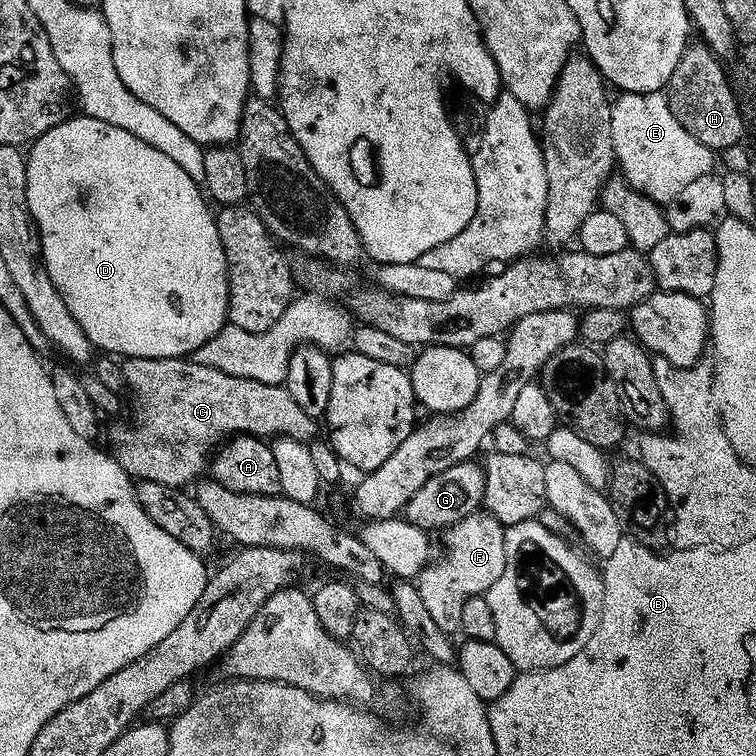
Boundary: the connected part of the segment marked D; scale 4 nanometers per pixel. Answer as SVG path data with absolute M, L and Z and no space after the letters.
M80 114L65 120L37 140L31 145L26 159L28 205L40 238L44 264L48 267L54 286L58 286L58 294L62 294L66 306L70 306L70 314L78 318L78 326L82 326L86 338L90 338L93 349L100 351L101 348L104 354L129 360L182 360L195 357L196 352L215 339L222 329L229 327L232 291L228 285L228 259L222 246L222 238L218 234L216 216L208 209L209 201L201 185L194 178L190 178L190 174L186 174L186 170L182 170L182 166L178 166L174 158L166 158L162 150L154 150L154 146L142 142L142 138L134 138L134 134L126 134L126 130L118 130L118 126L110 126L106 122L98 122Z

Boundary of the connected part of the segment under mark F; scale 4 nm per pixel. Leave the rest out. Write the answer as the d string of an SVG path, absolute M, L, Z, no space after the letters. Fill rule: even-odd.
M477 514L447 529L442 539L448 547L448 557L432 562L418 577L418 587L426 607L441 630L449 634L460 632L462 610L475 596L487 597L488 591L506 574L506 528L489 514Z

